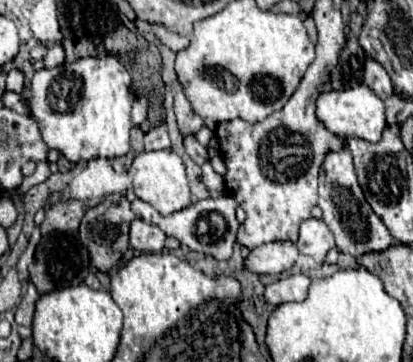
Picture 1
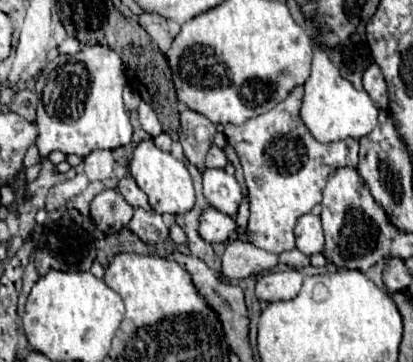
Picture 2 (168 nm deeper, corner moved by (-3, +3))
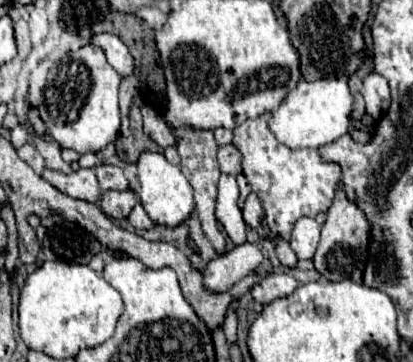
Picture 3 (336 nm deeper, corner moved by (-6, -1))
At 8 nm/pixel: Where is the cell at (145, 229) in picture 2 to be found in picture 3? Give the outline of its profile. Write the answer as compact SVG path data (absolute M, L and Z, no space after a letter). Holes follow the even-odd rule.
M137 203L135 207L133 207L133 211L129 213L129 223L135 227L135 229L151 229L155 223L149 219L149 215L145 213L145 209L143 209L143 205L141 203Z

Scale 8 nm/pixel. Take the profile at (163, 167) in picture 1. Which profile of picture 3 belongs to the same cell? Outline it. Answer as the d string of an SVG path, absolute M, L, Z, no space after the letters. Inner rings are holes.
M151 151L141 153L137 167L139 167L137 179L141 185L139 199L141 199L141 205L145 207L145 211L149 213L149 217L153 219L153 223L163 225L163 227L181 225L195 209L193 189L191 189L187 177L181 173L181 169L177 165L171 165L163 153L151 153Z

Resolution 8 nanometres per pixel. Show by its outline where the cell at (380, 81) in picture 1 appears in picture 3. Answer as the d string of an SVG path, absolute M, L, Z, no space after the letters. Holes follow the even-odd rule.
M369 73L365 79L363 79L363 99L365 99L365 105L367 105L367 113L379 121L383 117L383 113L387 113L389 109L389 85L387 85L387 79L381 77L379 73Z

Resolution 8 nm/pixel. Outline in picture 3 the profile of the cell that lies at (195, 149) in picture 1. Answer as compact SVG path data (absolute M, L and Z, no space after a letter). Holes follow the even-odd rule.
M223 145L219 147L219 165L221 165L221 171L223 173L229 173L229 175L239 175L241 173L241 153L235 145Z

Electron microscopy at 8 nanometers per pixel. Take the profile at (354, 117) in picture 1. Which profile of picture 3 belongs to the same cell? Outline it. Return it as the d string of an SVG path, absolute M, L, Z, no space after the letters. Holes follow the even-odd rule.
M319 79L313 83L299 81L297 87L285 95L281 105L271 111L269 129L277 137L277 141L281 141L291 149L303 149L303 147L317 149L347 133L351 107L353 107L353 97L349 93L345 79Z

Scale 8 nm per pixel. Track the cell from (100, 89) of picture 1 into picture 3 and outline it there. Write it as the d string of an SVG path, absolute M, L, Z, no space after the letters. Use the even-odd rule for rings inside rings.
M85 45L59 59L47 75L45 107L49 135L63 147L71 147L79 153L101 151L117 139L121 125L117 87L121 77L107 63L105 53L97 45Z

